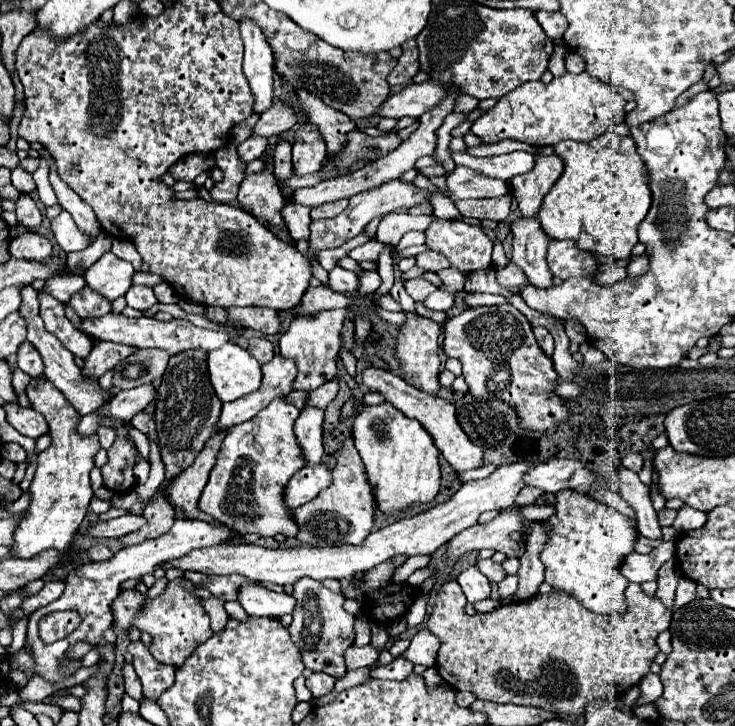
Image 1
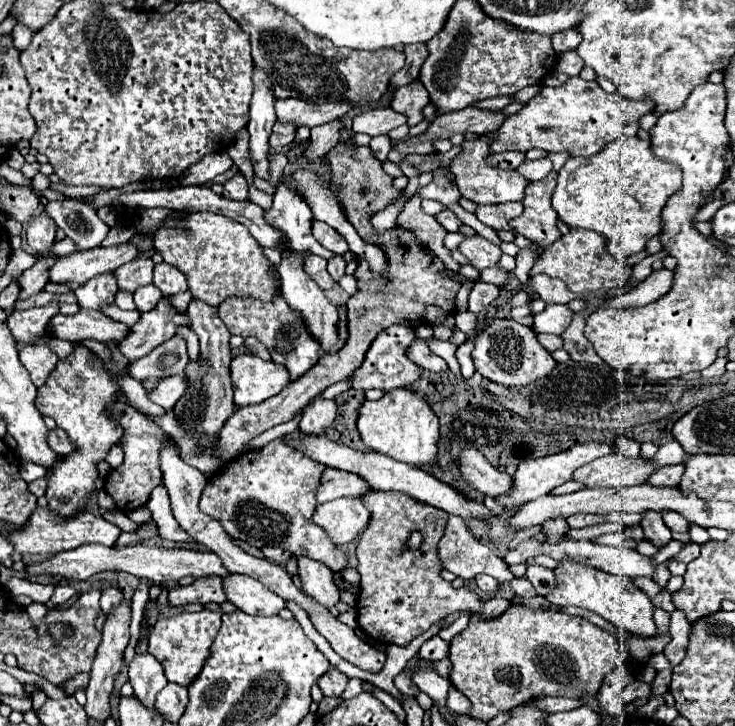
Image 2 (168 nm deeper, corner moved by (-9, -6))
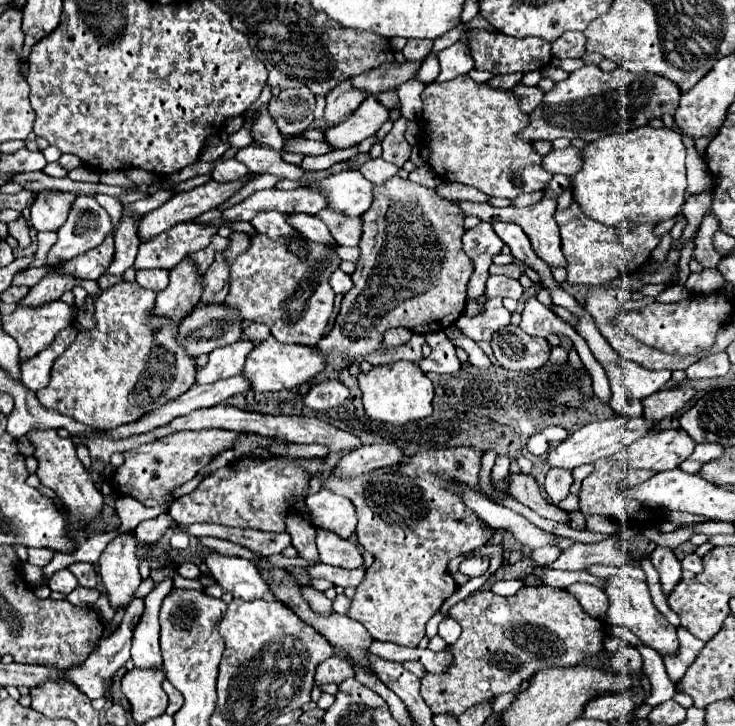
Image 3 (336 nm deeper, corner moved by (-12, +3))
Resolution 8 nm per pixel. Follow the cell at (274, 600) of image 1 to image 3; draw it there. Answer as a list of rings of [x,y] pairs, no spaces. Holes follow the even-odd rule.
[[[212,552],[206,556],[206,564],[224,592],[230,592],[234,598],[258,600],[270,592],[270,586],[260,576],[258,568],[244,558]]]

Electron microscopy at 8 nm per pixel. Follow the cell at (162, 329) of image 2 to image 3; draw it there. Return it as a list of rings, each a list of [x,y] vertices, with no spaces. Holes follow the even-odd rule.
[[[182,260],[170,270],[170,284],[158,292],[156,304],[150,310],[156,318],[180,322],[200,304],[200,276],[190,260]]]

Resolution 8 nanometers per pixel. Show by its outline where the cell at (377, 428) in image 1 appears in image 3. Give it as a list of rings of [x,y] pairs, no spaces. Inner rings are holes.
[[[394,362],[386,366],[374,366],[368,374],[358,376],[358,384],[362,390],[362,404],[370,418],[376,418],[380,422],[392,424],[392,426],[404,426],[414,420],[428,418],[432,414],[432,398],[434,398],[434,386],[428,380],[420,368],[416,368],[414,362]]]

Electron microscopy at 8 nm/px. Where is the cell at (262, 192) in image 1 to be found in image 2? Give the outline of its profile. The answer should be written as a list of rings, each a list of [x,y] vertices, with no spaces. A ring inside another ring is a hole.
[[[271,153],[271,185],[277,185],[277,181],[283,177],[283,167],[287,165],[285,153]]]

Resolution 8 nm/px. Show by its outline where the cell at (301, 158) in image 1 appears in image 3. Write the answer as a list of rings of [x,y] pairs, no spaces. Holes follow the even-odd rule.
[[[346,80],[346,84],[338,84],[332,92],[326,94],[326,112],[324,112],[324,120],[328,126],[336,126],[338,122],[342,122],[344,118],[350,116],[350,112],[360,106],[360,102],[366,98],[366,92],[356,92],[350,84],[350,80]]]

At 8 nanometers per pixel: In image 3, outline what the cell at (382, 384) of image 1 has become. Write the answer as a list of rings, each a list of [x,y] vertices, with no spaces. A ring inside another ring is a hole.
[[[510,474],[508,476],[508,494],[512,498],[516,498],[518,502],[526,504],[528,508],[532,508],[542,518],[556,520],[556,522],[566,520],[564,512],[560,512],[558,506],[552,506],[542,498],[540,488],[538,488],[536,480],[530,474]]]

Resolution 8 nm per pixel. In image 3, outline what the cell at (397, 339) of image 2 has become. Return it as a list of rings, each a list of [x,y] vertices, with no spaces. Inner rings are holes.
[[[442,330],[430,332],[425,335],[426,343],[432,348],[432,354],[428,358],[418,360],[422,372],[438,372],[438,374],[452,374],[460,370],[460,360],[456,356],[456,346],[446,338]]]

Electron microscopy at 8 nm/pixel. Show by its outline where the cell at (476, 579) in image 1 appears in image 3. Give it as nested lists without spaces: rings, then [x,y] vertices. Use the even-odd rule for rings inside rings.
[[[472,558],[472,560],[464,560],[460,564],[460,572],[468,574],[468,576],[482,576],[488,570],[488,560],[486,558]]]

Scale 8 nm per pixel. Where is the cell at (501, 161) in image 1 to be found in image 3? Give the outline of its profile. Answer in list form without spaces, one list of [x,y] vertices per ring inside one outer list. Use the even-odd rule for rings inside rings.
[[[568,146],[564,150],[552,150],[542,158],[542,168],[550,174],[574,176],[576,168],[580,168],[580,148]]]

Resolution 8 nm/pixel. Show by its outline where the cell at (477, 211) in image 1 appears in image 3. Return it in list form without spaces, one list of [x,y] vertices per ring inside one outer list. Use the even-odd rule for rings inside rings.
[[[542,192],[520,194],[520,196],[516,196],[516,198],[512,200],[512,206],[516,206],[516,208],[522,208],[522,206],[532,206],[532,204],[536,204],[536,202],[540,200],[540,196],[542,196]]]

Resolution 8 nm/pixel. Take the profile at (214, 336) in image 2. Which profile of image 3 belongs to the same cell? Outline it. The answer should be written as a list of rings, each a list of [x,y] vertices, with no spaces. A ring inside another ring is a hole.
[[[216,252],[214,264],[208,268],[206,274],[202,274],[202,300],[204,304],[224,304],[224,298],[228,294],[228,268],[224,268],[224,260],[220,260],[220,252]]]

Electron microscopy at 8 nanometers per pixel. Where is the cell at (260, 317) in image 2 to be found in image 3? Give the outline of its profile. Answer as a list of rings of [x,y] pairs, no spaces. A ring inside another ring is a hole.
[[[258,234],[252,238],[248,252],[232,266],[226,304],[240,320],[266,324],[272,336],[280,342],[316,346],[324,336],[334,306],[328,272],[338,268],[338,264],[338,254],[320,248],[320,244],[312,244],[312,260],[308,260],[308,264],[300,264],[300,260],[284,248],[282,240],[274,242],[268,236]]]

